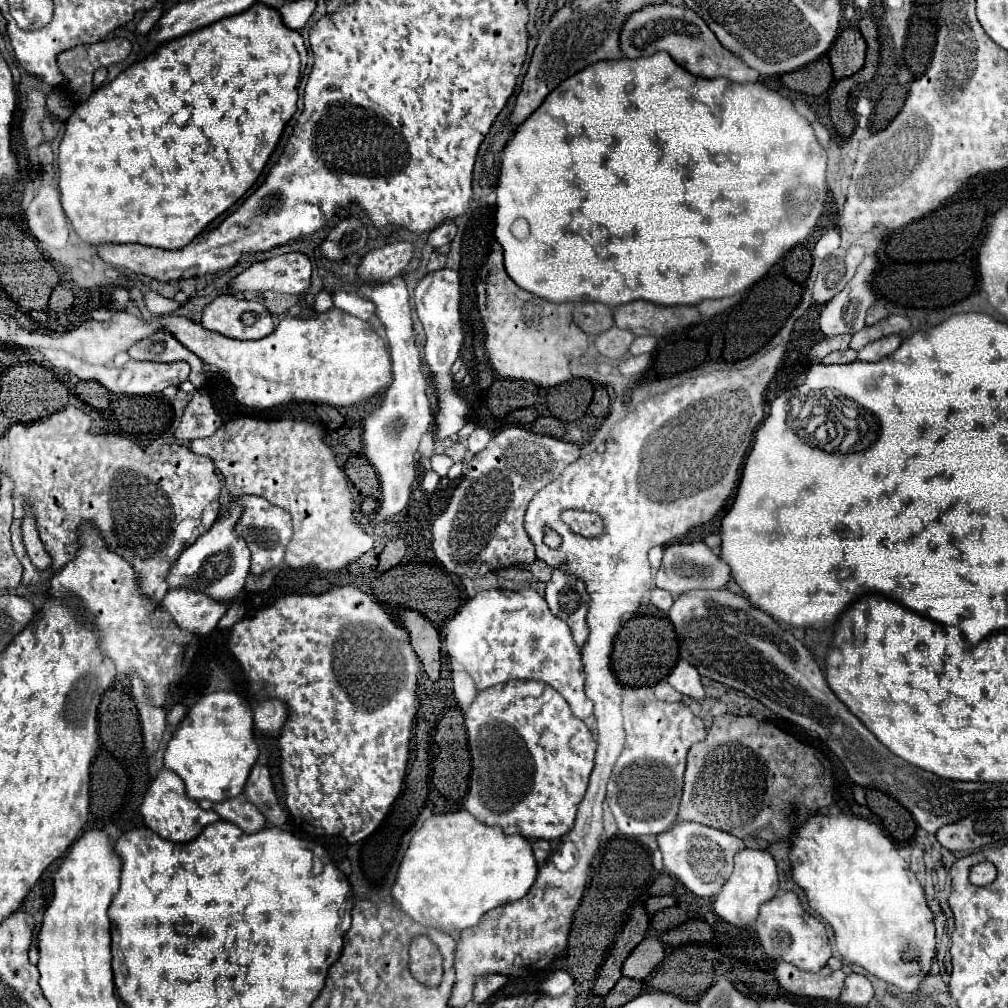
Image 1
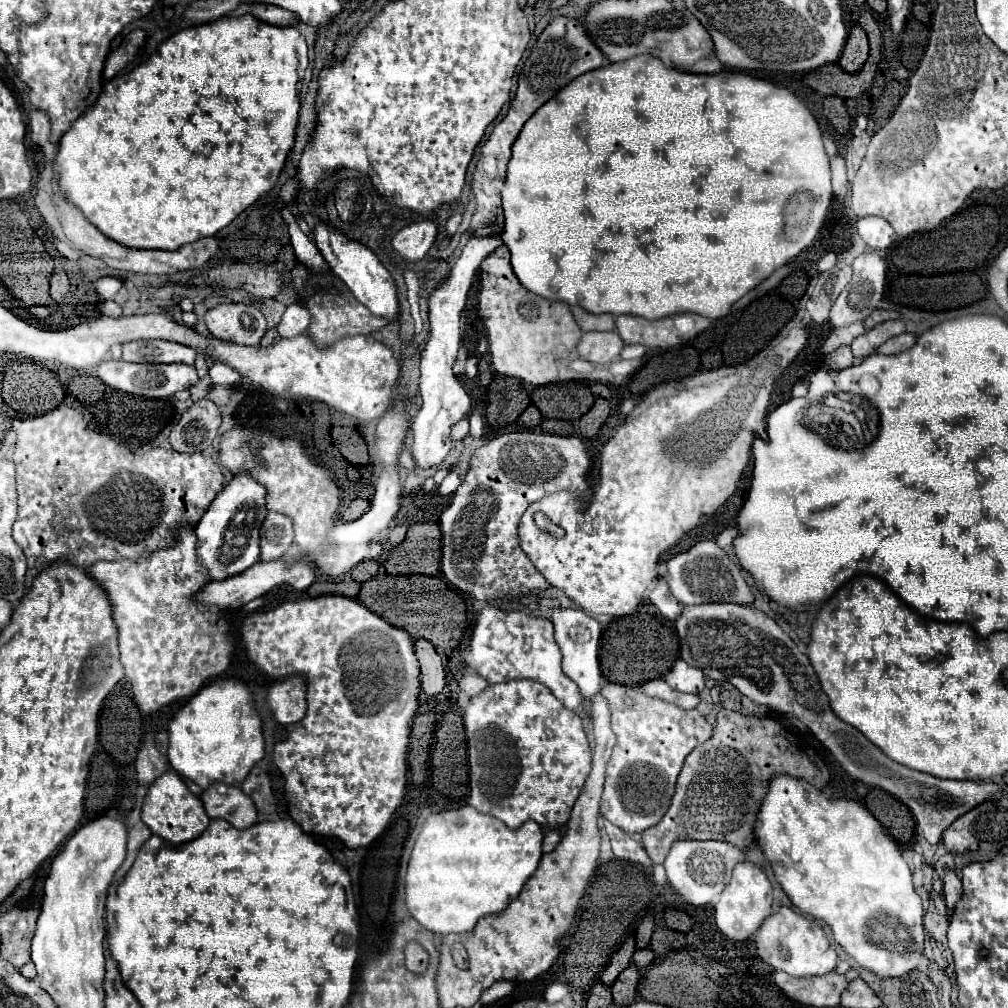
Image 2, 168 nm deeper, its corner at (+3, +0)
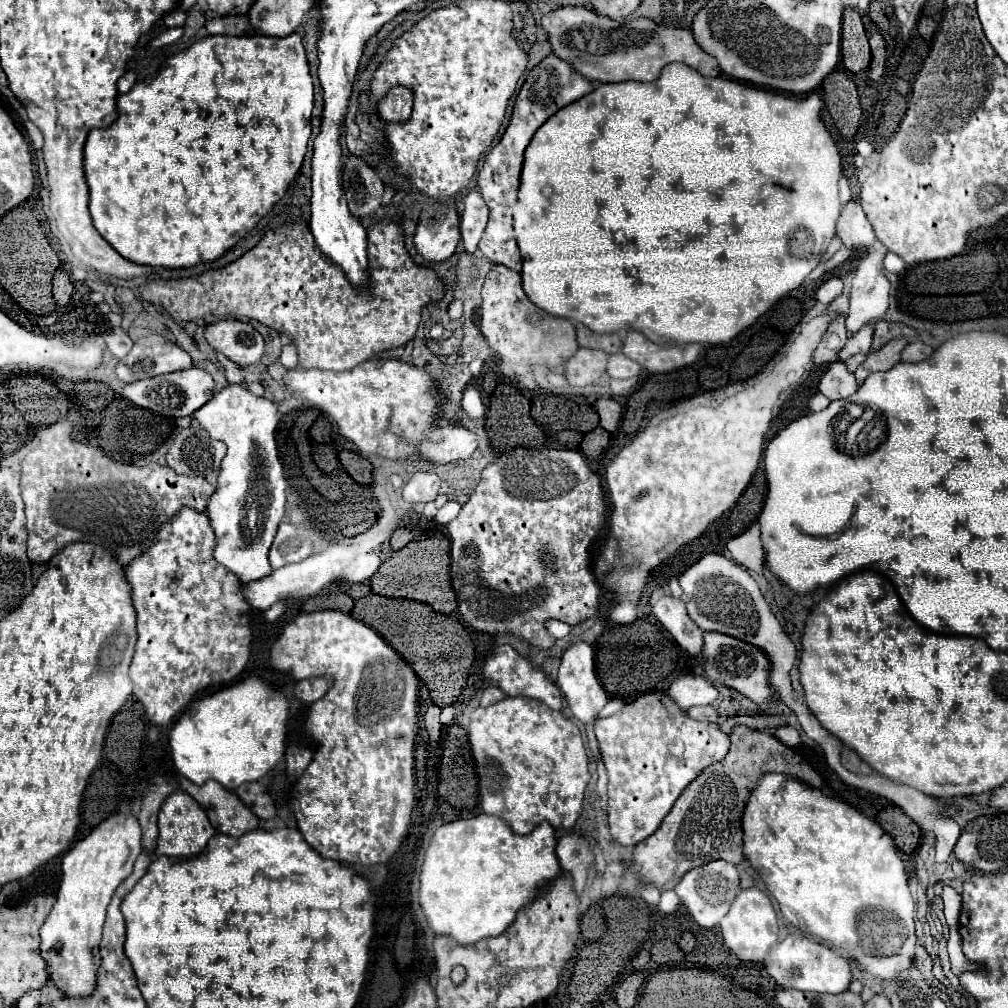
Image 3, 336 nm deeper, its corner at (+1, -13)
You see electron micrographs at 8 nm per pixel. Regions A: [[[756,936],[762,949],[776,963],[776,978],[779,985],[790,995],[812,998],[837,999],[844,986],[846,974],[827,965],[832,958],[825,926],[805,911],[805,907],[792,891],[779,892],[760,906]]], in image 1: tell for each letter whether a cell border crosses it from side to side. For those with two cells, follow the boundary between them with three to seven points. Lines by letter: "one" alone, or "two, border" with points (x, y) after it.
A: two, border (777, 962), (779, 960), (789, 961), (798, 968), (806, 970), (817, 970), (826, 965)

